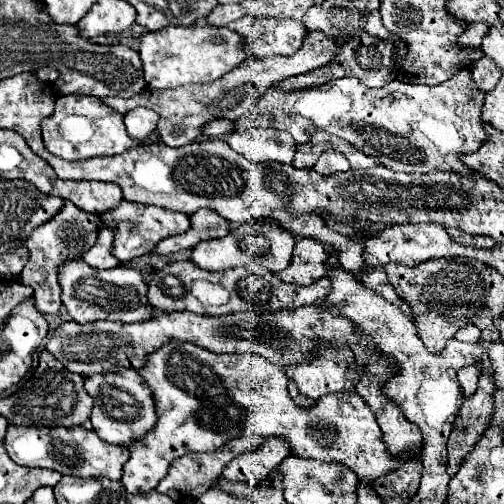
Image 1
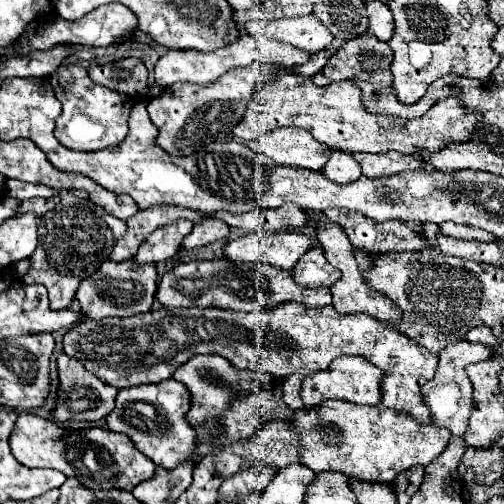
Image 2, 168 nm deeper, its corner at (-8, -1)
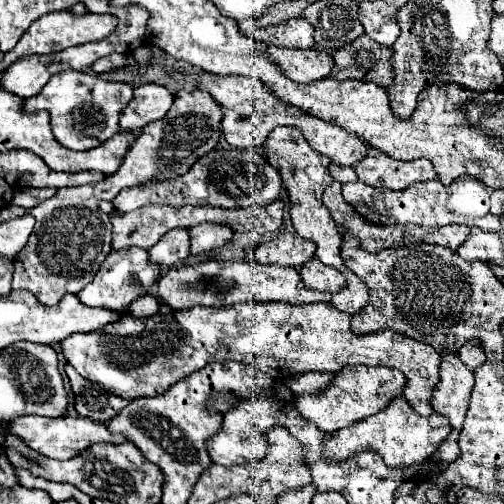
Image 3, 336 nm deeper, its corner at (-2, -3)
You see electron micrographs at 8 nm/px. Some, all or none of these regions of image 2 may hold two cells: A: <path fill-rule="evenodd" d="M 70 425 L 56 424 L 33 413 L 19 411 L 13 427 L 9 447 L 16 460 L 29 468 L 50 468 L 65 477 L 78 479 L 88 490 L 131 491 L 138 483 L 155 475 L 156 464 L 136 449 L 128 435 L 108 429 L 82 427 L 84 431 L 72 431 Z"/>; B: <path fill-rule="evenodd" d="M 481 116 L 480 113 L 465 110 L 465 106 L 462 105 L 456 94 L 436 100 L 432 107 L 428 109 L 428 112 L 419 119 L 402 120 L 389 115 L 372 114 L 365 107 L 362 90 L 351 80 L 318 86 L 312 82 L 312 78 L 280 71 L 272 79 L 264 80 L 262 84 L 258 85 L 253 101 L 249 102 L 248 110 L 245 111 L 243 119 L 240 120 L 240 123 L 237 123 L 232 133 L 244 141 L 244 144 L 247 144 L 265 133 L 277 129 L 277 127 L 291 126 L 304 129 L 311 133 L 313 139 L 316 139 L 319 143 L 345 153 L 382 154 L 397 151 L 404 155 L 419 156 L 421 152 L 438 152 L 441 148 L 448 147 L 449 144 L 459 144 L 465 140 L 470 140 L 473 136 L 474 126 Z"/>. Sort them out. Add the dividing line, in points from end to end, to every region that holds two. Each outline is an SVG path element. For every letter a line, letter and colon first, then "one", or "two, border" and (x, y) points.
A: one
B: one

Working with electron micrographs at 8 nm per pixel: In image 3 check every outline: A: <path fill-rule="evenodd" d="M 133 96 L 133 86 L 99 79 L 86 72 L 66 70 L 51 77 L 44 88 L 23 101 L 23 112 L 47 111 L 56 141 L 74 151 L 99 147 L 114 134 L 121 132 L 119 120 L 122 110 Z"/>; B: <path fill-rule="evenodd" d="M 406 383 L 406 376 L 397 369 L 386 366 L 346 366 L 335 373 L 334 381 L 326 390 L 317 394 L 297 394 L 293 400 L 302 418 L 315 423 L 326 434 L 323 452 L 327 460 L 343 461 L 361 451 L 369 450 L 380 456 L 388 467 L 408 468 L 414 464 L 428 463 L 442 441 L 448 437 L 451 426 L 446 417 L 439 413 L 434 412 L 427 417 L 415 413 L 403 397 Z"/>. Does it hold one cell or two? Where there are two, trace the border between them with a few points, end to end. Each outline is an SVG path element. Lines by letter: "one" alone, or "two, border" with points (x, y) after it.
A: one
B: two, border (402, 397), (397, 395), (374, 414), (326, 435)

